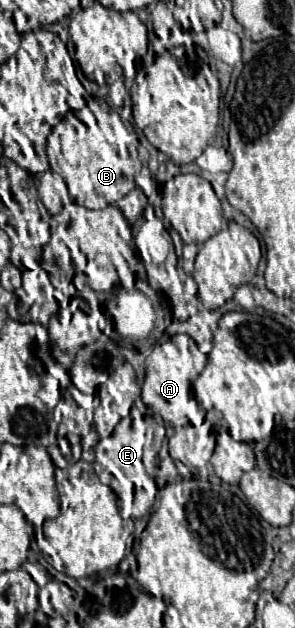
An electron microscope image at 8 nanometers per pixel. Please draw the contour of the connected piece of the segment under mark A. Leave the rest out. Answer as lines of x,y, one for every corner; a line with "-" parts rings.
175,335
163,343
157,343
153,353
147,357
147,375
145,375
143,382
143,403
153,413
163,417
166,425
166,437
169,441
169,453
173,459
181,461
188,467
194,466
194,443
198,428
206,415
206,412
199,407
191,387
206,364
207,356
198,349
196,342
189,335

